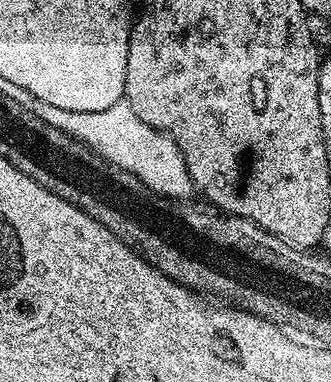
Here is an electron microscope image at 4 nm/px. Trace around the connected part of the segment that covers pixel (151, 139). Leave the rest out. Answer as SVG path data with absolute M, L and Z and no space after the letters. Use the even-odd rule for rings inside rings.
M40 101L39 112L52 120L52 128L67 128L85 137L90 144L95 144L98 152L104 152L109 158L119 160L121 166L132 168L143 176L146 184L155 184L162 191L184 192L189 187L187 167L183 156L175 145L175 139L166 132L158 132L153 126L141 122L137 114L126 102L109 106L109 110L97 110L90 114L76 114L73 110L61 110Z

